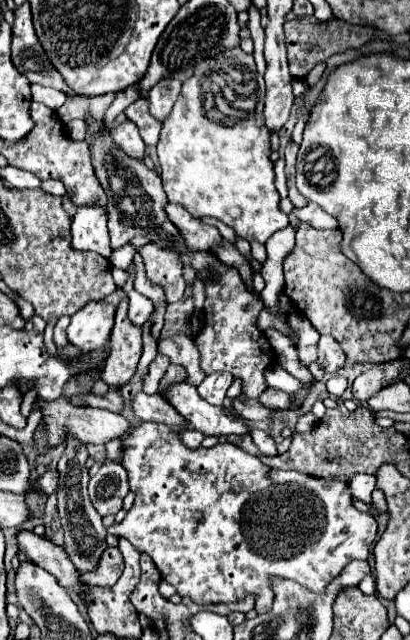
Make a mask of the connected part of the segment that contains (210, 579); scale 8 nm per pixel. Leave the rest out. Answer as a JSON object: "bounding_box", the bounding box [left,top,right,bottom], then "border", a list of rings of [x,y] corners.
{"bounding_box":[106,421,376,613],"border":[[[142,421],[142,425],[138,425],[124,441],[124,457],[122,457],[122,465],[126,467],[128,475],[130,475],[130,489],[136,493],[136,501],[132,505],[132,509],[126,513],[124,521],[120,523],[112,523],[110,527],[106,527],[106,531],[110,535],[116,537],[126,537],[140,553],[146,553],[152,557],[154,565],[158,567],[162,579],[166,579],[170,585],[176,587],[180,597],[190,597],[194,603],[200,605],[208,605],[208,603],[234,603],[234,601],[242,601],[244,597],[252,595],[256,597],[256,613],[268,613],[272,609],[272,591],[268,587],[268,575],[282,575],[286,579],[294,579],[294,581],[302,581],[302,585],[306,589],[310,589],[312,593],[326,593],[328,583],[332,583],[342,569],[354,561],[354,559],[368,559],[368,547],[374,543],[376,539],[376,519],[360,513],[354,503],[352,503],[352,493],[350,487],[340,481],[340,479],[318,479],[312,475],[304,475],[298,471],[282,471],[282,469],[272,469],[268,465],[264,465],[256,455],[246,453],[244,449],[236,447],[234,443],[218,443],[210,449],[198,447],[198,449],[188,449],[180,443],[179,434],[186,430],[186,427],[166,427],[162,423],[150,423],[150,421]]]}

